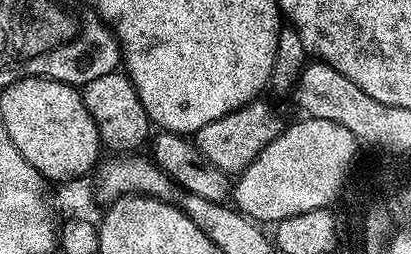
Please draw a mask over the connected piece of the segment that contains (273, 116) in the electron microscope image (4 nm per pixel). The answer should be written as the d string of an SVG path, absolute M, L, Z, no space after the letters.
M255 98L216 118L216 122L208 122L208 126L196 133L196 143L208 162L212 162L224 173L237 174L243 172L258 157L260 150L264 150L268 142L281 134L283 127L284 119L282 120L281 114L272 105L265 104L262 98Z

